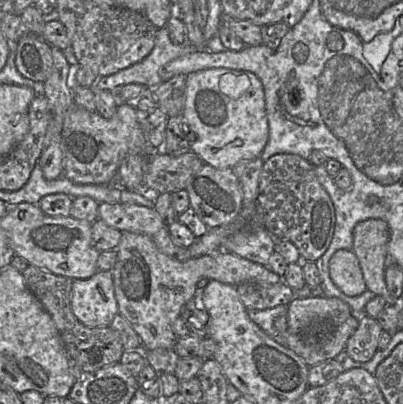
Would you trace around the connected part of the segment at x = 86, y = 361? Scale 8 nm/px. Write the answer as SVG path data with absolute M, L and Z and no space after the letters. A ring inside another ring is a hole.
M29 264L21 273L29 290L40 300L52 317L68 355L69 366L76 379L83 373L93 372L120 362L125 350L118 334L110 327L89 328L74 315L71 307L73 279L56 275L32 264Z

